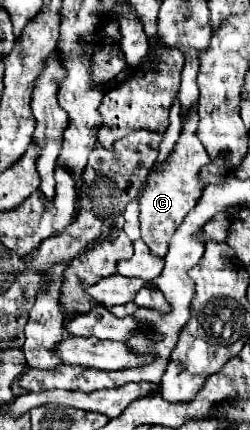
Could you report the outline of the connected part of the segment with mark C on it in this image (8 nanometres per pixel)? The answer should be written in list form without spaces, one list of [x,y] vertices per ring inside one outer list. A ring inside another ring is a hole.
[[[190,108],[184,114],[184,124],[182,124],[178,142],[170,150],[166,162],[162,162],[158,168],[154,168],[148,174],[146,188],[144,188],[142,196],[138,198],[142,240],[148,244],[148,248],[156,256],[166,256],[170,236],[182,224],[182,218],[186,218],[186,214],[196,206],[196,202],[204,190],[202,182],[198,182],[198,170],[206,162],[210,162],[210,156],[208,156],[206,148],[202,146],[202,142],[198,140],[196,128],[198,128],[198,112],[196,112],[196,108]]]

